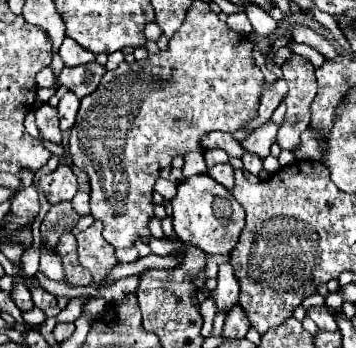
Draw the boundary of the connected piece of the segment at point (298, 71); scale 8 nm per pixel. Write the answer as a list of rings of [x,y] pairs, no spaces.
[[[291,55],[283,67],[283,77],[289,85],[285,105],[287,115],[285,121],[277,133],[277,143],[281,149],[295,151],[301,143],[301,133],[311,123],[311,111],[309,105],[317,93],[317,81],[315,81],[315,67],[309,59],[301,55]]]

